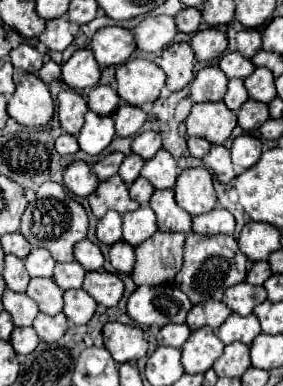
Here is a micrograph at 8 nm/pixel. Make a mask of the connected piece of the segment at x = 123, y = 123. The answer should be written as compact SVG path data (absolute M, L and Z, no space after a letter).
M121 104L117 108L117 112L113 114L115 120L115 134L117 136L135 136L141 126L147 120L147 114L139 108L139 106L131 106L131 104Z

